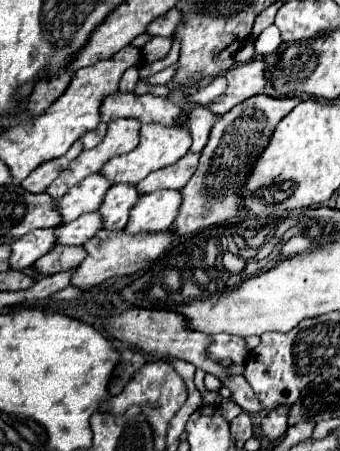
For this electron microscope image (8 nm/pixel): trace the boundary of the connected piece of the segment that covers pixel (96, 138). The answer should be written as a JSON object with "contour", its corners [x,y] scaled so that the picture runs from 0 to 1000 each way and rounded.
{"contour":[[[294,273],[282,286],[271,286],[265,295],[241,299],[235,313],[241,313],[247,330],[271,330],[271,326],[282,326],[306,308],[306,299],[312,299],[312,273]]]}

